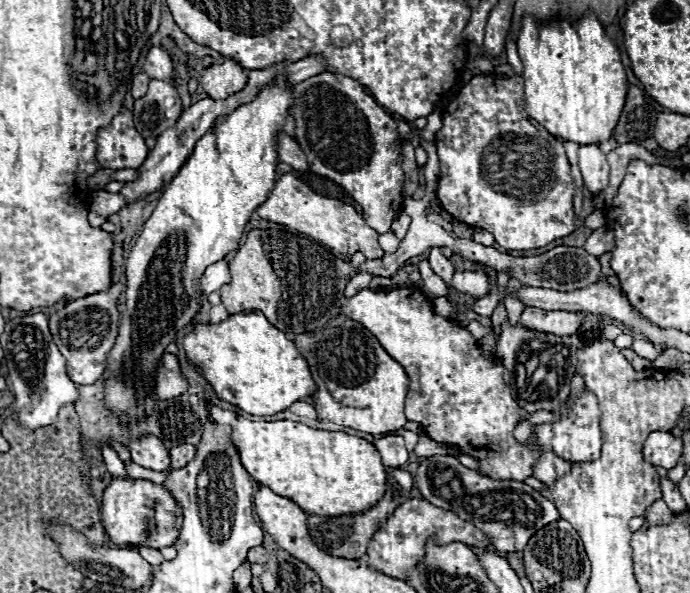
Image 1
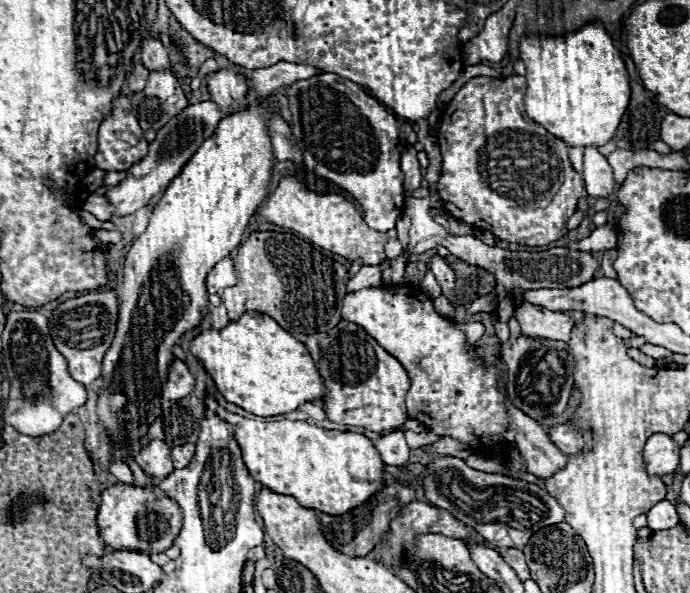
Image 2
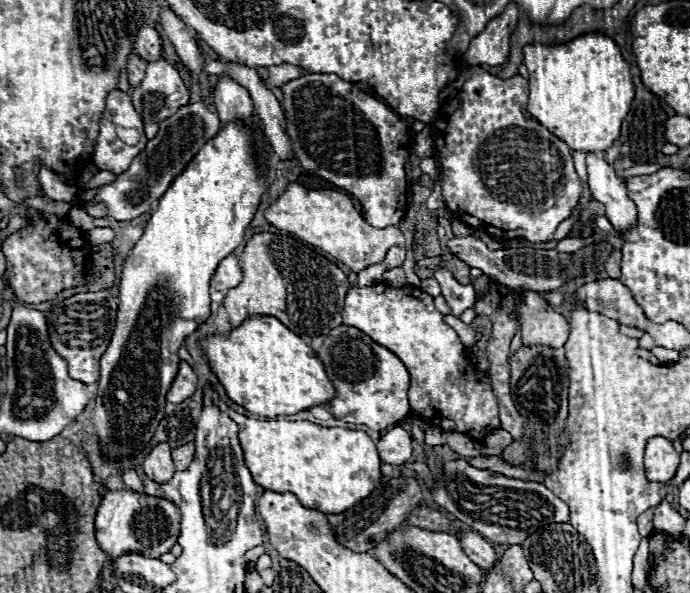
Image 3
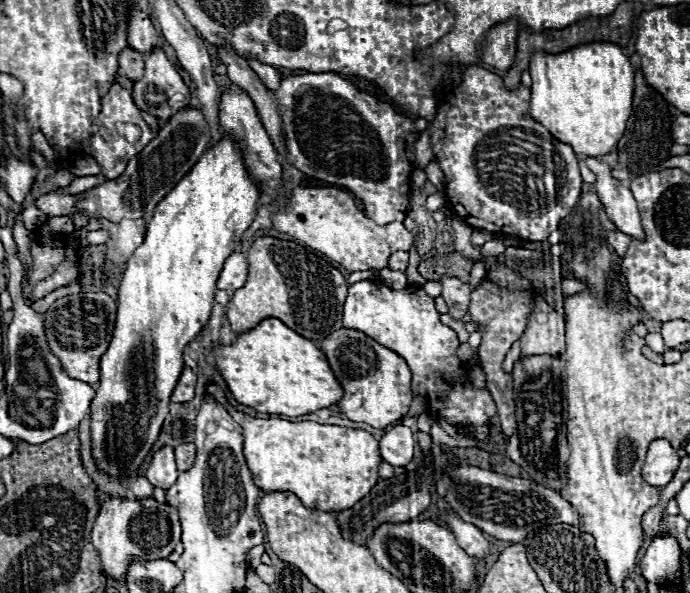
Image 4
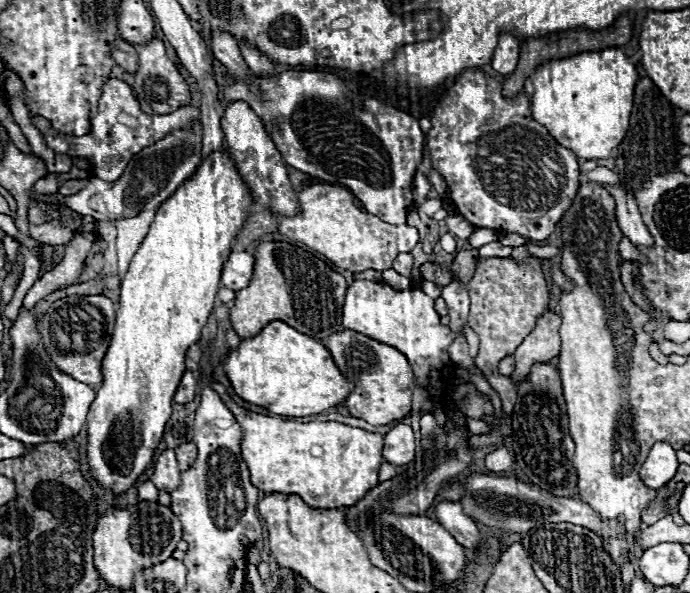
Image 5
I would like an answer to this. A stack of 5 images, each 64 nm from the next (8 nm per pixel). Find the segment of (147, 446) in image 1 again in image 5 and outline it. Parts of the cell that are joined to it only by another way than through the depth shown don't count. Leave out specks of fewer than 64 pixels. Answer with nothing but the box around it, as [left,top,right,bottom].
[150,450,182,492]

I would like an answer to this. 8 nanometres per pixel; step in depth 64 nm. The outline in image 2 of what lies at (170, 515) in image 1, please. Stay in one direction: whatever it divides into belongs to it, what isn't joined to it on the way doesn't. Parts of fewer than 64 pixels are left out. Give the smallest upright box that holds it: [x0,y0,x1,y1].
[96,484,182,554]

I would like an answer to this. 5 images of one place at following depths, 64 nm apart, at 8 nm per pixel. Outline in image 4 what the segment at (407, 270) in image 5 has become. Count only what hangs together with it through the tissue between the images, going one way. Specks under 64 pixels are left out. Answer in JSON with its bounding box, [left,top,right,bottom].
[388,252,408,272]

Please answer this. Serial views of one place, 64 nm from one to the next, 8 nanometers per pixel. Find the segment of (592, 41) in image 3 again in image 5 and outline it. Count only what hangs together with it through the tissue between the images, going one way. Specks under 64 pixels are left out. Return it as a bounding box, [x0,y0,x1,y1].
[532,48,636,160]

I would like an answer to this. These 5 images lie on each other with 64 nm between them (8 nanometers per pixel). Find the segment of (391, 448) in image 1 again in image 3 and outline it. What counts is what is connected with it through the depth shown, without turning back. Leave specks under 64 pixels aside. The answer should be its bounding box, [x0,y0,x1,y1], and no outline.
[378,426,412,466]

